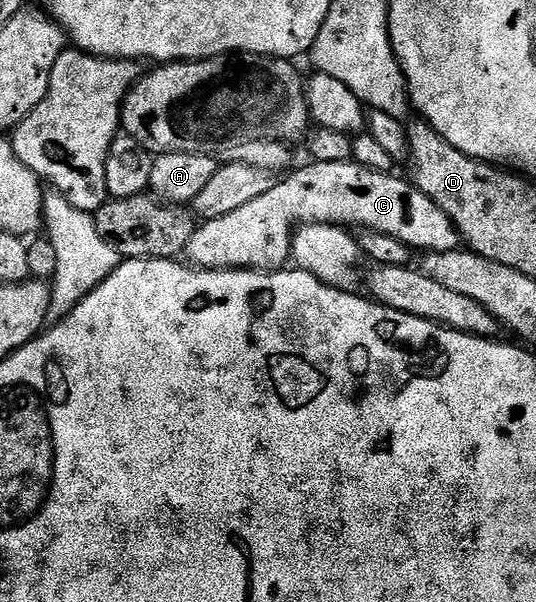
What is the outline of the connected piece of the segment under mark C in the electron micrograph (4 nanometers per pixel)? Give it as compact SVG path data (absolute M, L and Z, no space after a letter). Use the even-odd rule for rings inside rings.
M308 162L308 167L300 171L292 170L280 181L272 182L269 193L261 193L253 201L241 205L241 209L233 209L233 213L225 213L225 217L208 219L196 226L189 237L185 259L190 266L205 271L262 271L270 273L288 266L291 259L291 241L293 229L306 227L309 223L326 223L330 227L354 229L395 237L405 246L419 253L449 253L460 246L459 230L445 217L445 213L425 193L421 193L414 182L406 178L398 179L395 173L377 173L365 169L360 163Z

